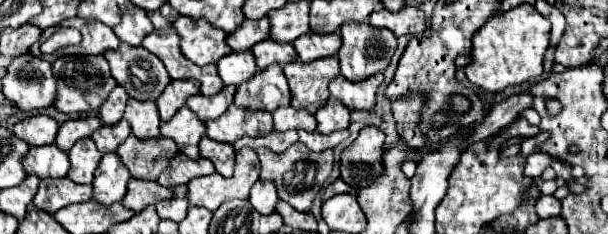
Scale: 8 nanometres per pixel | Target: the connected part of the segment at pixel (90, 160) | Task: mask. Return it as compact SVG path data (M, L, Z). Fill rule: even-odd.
M84 137L74 143L70 149L70 171L68 177L74 183L92 183L94 181L94 171L102 159L102 153L96 149L92 137Z

